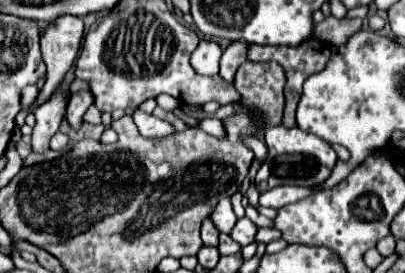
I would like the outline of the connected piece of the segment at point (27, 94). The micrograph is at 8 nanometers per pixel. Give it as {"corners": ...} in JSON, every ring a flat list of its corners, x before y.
{"corners":[[34,85,24,87,24,89,22,89,22,95,20,95,20,105,22,105,22,109,30,107,30,105,36,101,36,97,38,97,38,89,36,89]]}

